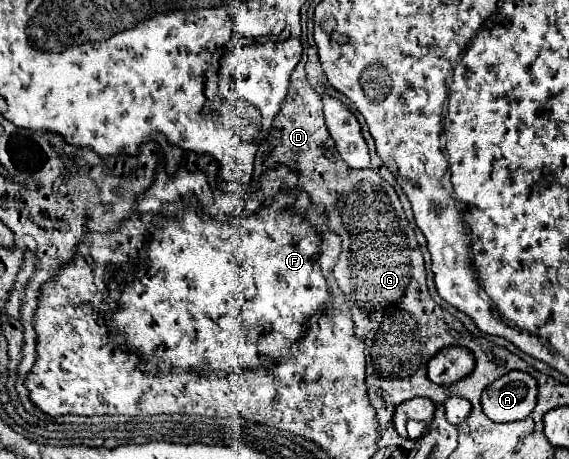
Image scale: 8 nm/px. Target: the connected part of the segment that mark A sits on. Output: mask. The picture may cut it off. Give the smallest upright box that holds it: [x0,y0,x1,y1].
[483,371,537,423]

